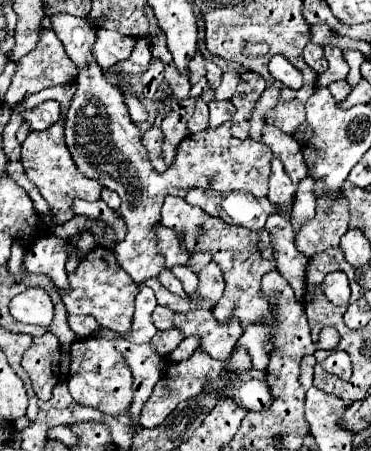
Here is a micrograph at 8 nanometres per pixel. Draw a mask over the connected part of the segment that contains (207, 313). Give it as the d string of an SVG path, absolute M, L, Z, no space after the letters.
M199 304L187 314L177 314L175 328L183 336L199 336L201 350L207 352L215 360L227 360L235 350L235 340L243 334L239 322L217 324L211 316L211 304Z

